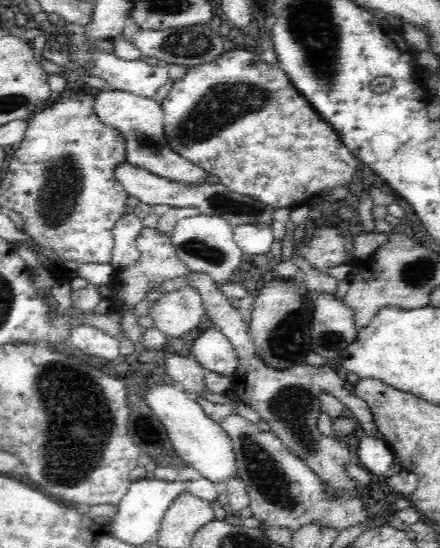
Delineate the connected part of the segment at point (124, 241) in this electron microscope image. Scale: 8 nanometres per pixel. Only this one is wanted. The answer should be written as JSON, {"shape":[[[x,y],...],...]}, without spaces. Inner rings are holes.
{"shape":[[[125,214],[113,228],[114,248],[111,265],[116,271],[130,270],[140,262],[141,252],[137,249],[136,239],[144,227],[142,219],[133,214]]]}

